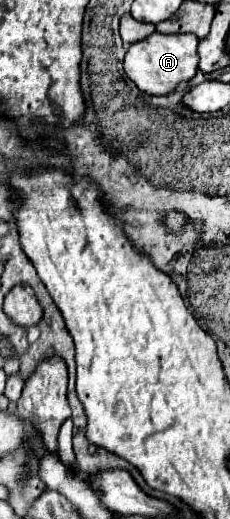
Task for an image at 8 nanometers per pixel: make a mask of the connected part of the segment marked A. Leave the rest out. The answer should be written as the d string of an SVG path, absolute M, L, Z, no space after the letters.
M159 34L131 44L125 54L123 68L125 74L137 84L141 92L163 96L171 94L181 82L189 82L197 74L197 44L199 38L195 34Z

